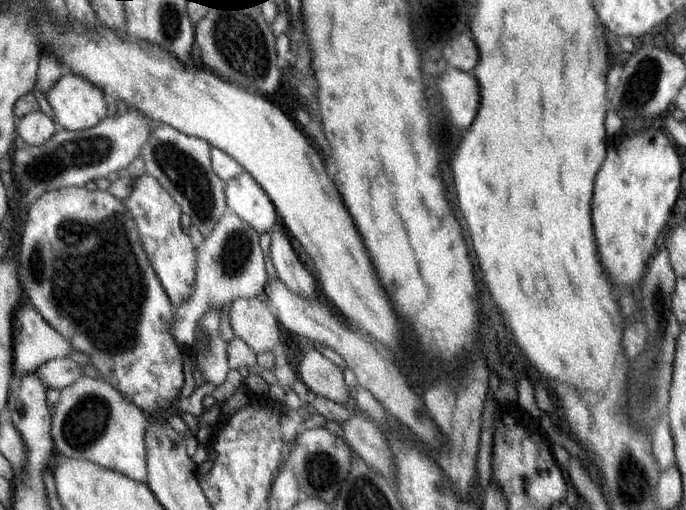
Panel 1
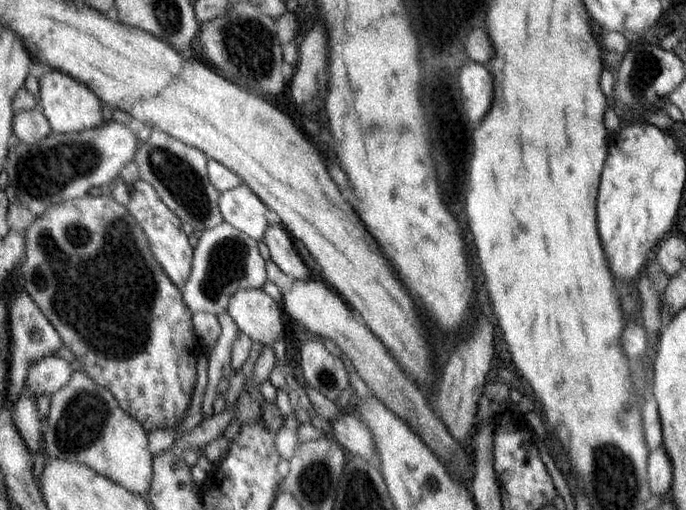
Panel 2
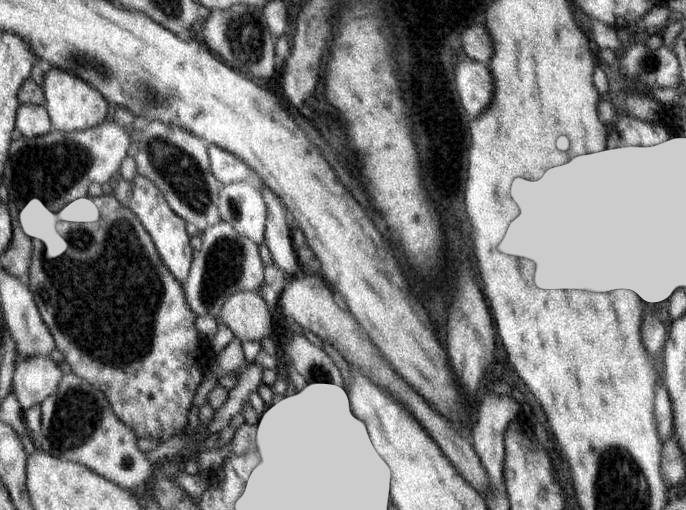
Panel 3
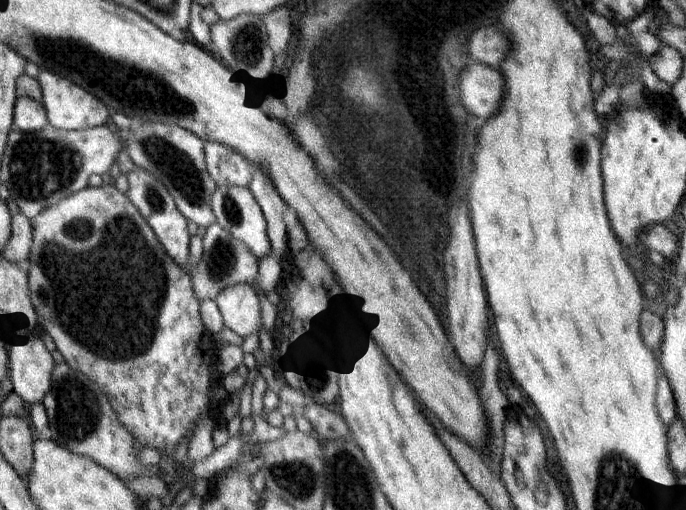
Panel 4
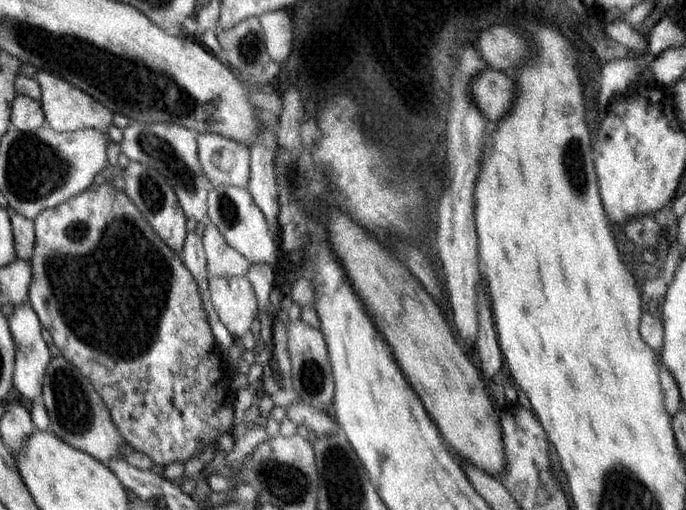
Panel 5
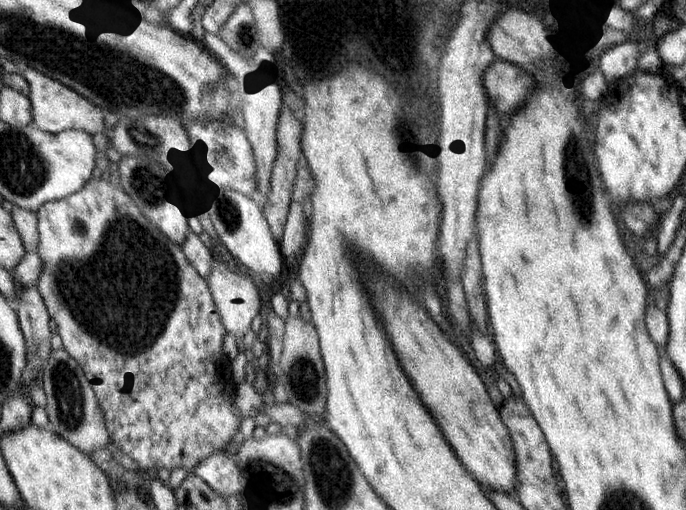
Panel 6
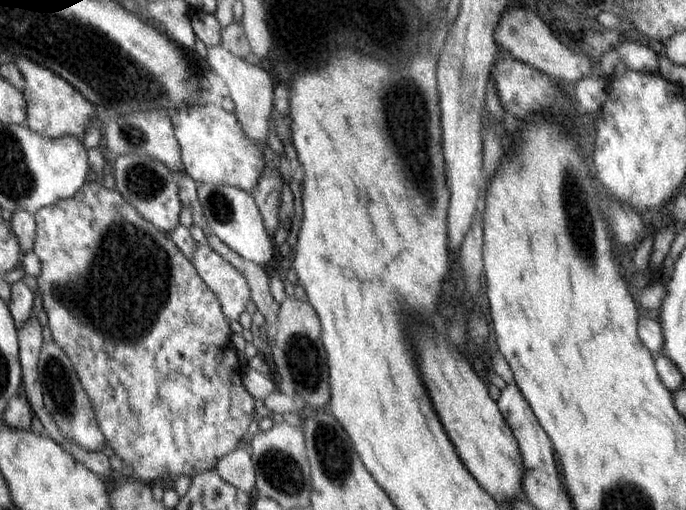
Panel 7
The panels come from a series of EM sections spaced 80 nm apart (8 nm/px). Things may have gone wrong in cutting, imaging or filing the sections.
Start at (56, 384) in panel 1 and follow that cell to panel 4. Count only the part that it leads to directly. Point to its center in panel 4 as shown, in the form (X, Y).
(31, 365)

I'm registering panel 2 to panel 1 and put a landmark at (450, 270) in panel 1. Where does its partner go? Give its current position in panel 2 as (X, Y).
(460, 276)

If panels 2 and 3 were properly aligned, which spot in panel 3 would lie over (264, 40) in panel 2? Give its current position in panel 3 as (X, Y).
(258, 30)

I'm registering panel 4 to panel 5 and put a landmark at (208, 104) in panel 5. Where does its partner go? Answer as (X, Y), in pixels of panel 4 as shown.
(206, 102)

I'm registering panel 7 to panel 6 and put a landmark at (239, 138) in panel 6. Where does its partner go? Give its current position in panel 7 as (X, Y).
(237, 138)

